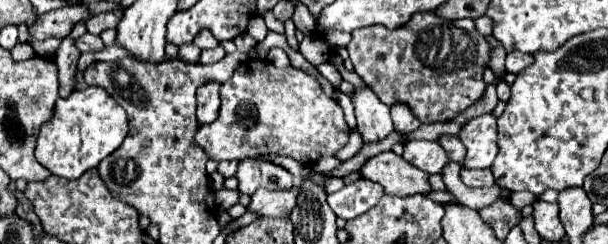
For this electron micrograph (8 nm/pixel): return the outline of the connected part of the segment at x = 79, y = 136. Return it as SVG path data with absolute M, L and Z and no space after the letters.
M82 87L70 97L56 101L52 121L46 123L38 135L36 159L52 175L74 181L88 169L98 167L104 157L114 153L122 145L126 133L126 111L112 99L112 95L102 87Z

